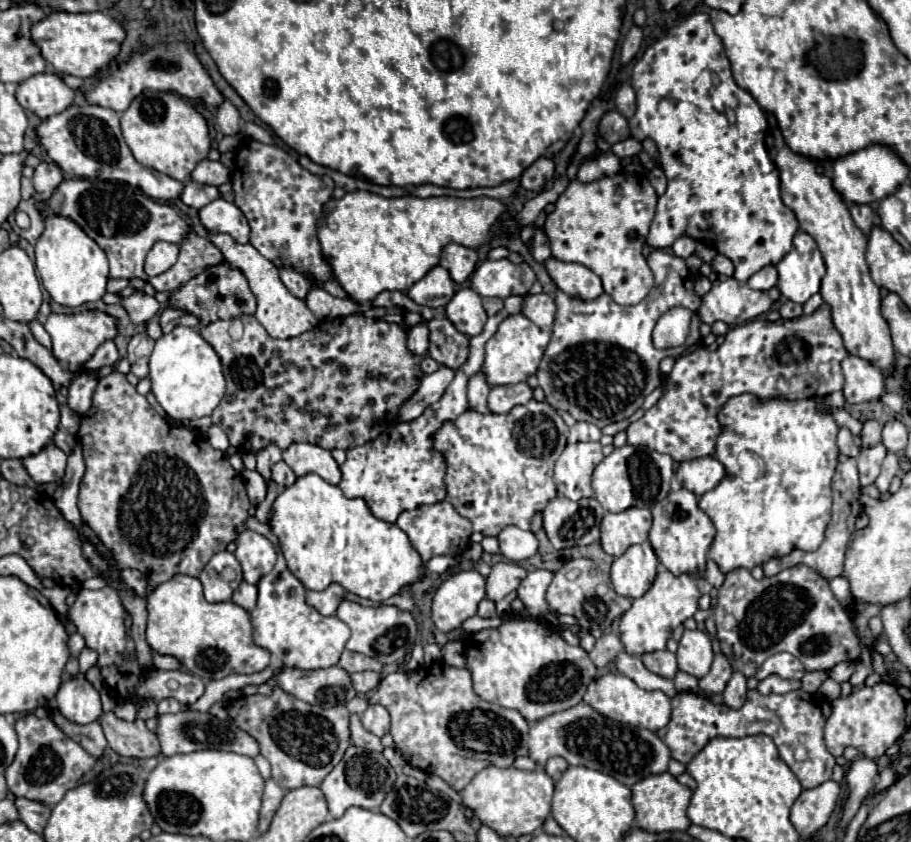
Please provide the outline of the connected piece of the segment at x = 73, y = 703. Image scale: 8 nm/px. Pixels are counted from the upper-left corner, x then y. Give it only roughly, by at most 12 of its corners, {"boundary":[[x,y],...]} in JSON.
{"boundary":[[85,675],[63,679],[55,703],[79,725],[103,713]]}

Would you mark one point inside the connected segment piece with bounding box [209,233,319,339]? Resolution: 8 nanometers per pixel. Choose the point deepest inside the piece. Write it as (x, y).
(284, 315)

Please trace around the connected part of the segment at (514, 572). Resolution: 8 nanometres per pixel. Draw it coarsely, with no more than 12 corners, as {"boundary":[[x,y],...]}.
{"boundary":[[497,563],[487,577],[487,597],[501,601],[519,587],[527,571]]}

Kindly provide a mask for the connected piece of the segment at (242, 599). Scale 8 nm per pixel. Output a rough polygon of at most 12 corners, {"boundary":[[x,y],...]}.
{"boundary":[[243,581],[233,601],[245,611],[257,603],[257,587]]}

